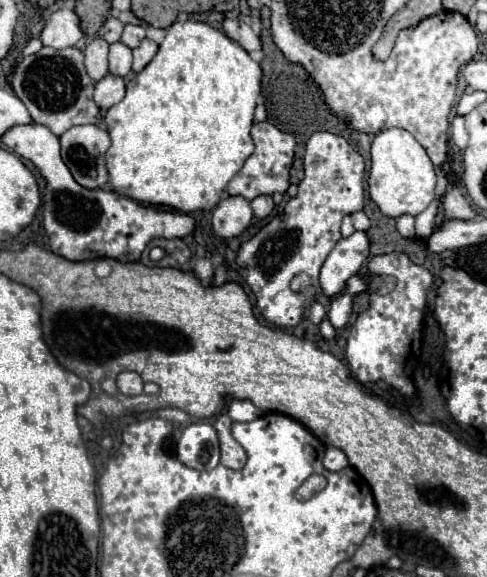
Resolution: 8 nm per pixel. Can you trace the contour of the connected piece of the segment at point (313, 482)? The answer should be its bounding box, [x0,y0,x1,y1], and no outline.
[296,475,326,499]

